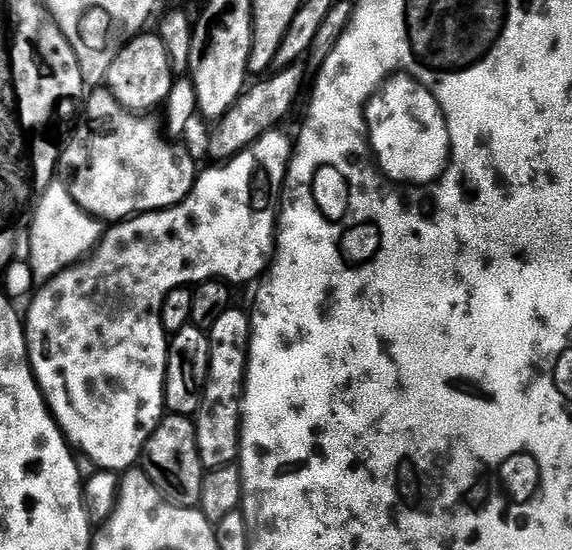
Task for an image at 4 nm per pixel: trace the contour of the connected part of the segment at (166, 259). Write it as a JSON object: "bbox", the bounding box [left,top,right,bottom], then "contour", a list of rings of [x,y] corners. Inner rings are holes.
{"bbox":[23,128,295,471],"contour":[[[280,128],[271,129],[263,134],[258,141],[247,146],[241,153],[234,155],[230,161],[210,164],[210,169],[202,168],[197,174],[197,181],[191,187],[191,191],[177,205],[172,205],[169,209],[159,209],[155,213],[138,213],[135,217],[110,224],[104,230],[101,240],[97,242],[96,249],[88,257],[78,261],[70,269],[64,269],[59,275],[52,277],[50,281],[44,282],[32,294],[31,300],[33,299],[33,302],[29,305],[29,314],[26,312],[23,320],[25,338],[29,348],[29,362],[33,368],[37,385],[45,396],[49,410],[53,412],[57,426],[65,434],[65,440],[74,450],[80,451],[89,460],[94,461],[98,470],[124,471],[134,468],[141,460],[141,453],[145,450],[147,439],[155,431],[155,427],[161,422],[162,417],[166,416],[165,372],[169,358],[169,337],[161,322],[163,299],[167,299],[167,295],[171,295],[171,291],[184,289],[194,283],[224,281],[230,286],[236,287],[236,285],[245,285],[248,281],[254,280],[253,282],[256,282],[266,272],[271,250],[275,245],[281,190],[285,188],[285,173],[289,170],[289,159],[295,148],[291,137],[281,132]]]}

